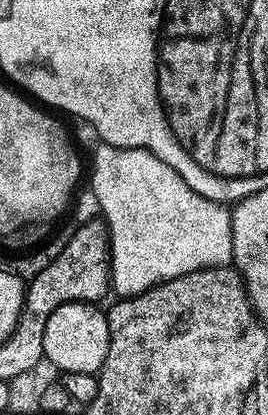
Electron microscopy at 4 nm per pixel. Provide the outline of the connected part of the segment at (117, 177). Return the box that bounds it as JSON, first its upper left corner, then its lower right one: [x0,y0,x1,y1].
[92,144,232,298]

